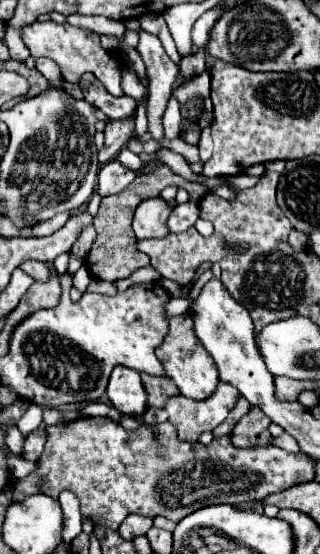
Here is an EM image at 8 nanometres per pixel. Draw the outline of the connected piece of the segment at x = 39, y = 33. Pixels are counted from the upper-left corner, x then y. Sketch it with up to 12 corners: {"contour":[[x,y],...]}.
{"contour":[[32,23],[22,41],[34,59],[54,59],[68,83],[94,73],[124,95],[122,55],[70,23]]}

